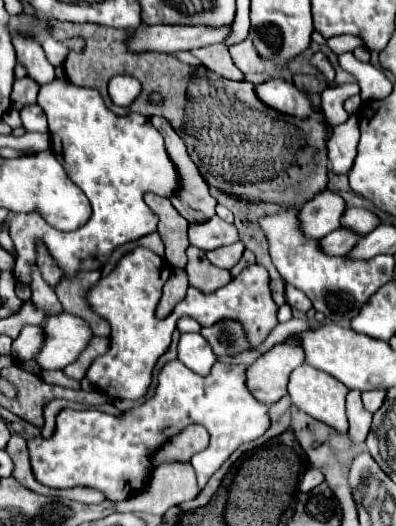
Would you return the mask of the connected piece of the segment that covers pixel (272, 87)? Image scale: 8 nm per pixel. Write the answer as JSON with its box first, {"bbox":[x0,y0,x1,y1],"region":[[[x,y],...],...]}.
{"bbox":[255,78,313,118],"region":[[[271,78],[267,82],[255,84],[255,94],[265,102],[265,106],[275,108],[277,112],[293,114],[297,118],[309,118],[313,114],[307,94],[297,90],[293,80]]]}

